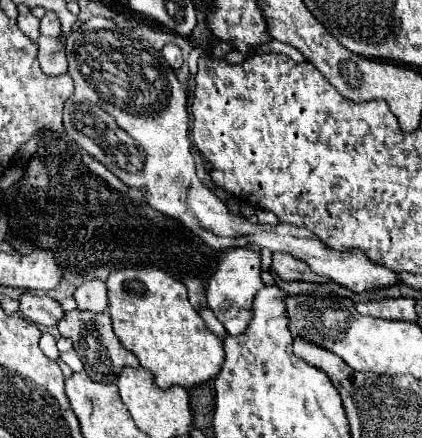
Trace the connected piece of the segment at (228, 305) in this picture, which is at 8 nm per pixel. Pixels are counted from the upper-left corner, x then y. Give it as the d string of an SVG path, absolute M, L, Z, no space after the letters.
M229 249L219 255L217 271L211 275L207 285L207 305L215 317L223 323L229 335L239 335L251 321L251 303L255 293L263 287L261 283L261 255L251 249Z

